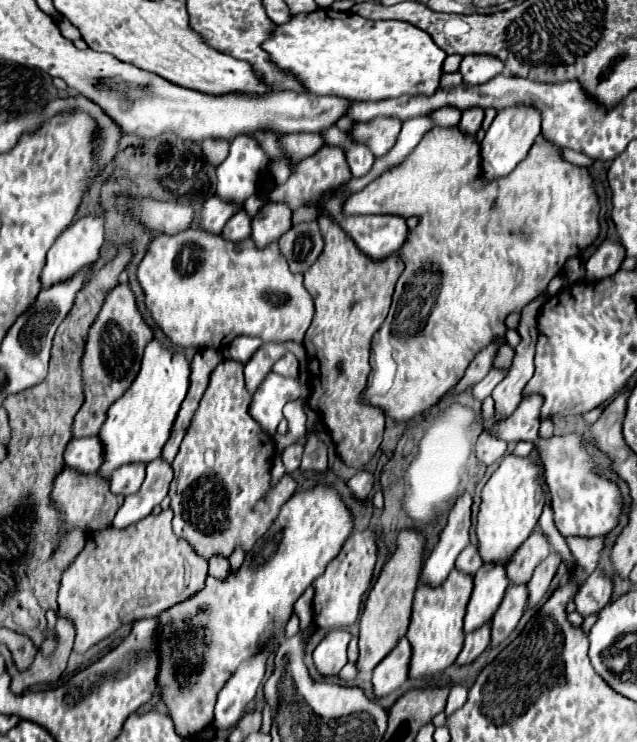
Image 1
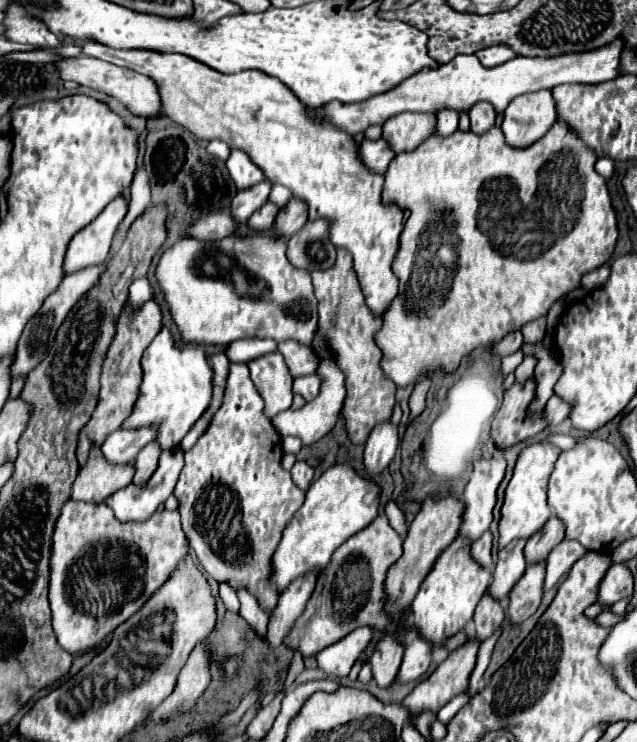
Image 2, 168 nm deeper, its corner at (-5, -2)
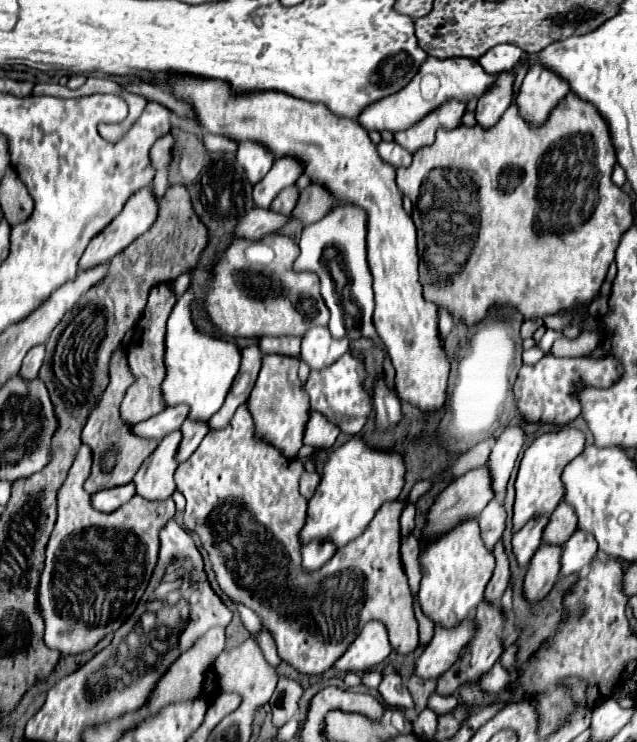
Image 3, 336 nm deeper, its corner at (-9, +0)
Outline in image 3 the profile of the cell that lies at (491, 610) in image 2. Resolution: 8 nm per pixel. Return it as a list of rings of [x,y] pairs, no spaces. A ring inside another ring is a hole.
[[[499,540],[493,548],[493,554],[497,558],[497,566],[495,566],[495,572],[493,572],[493,578],[489,580],[487,584],[487,590],[485,590],[485,600],[487,602],[493,602],[493,604],[499,604],[507,584],[509,584],[509,578],[511,578],[511,572],[509,572],[509,558],[505,554],[505,548],[503,548],[503,542]]]

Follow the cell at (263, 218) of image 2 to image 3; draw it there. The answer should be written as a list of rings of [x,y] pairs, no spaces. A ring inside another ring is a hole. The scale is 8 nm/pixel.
[[[289,186],[285,188],[271,204],[271,210],[279,212],[279,214],[285,214],[285,216],[291,216],[295,204],[297,204],[297,198],[299,198],[299,190],[295,186]]]

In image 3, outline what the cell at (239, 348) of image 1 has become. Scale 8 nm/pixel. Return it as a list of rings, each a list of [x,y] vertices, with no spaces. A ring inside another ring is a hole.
[[[263,336],[261,338],[263,354],[287,354],[299,358],[301,338],[297,336]]]

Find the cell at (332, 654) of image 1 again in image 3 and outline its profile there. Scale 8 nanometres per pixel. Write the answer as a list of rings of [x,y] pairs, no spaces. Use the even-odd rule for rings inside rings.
[[[371,620],[365,624],[361,634],[349,646],[349,650],[337,660],[335,668],[341,672],[367,672],[379,666],[391,654],[385,624]]]

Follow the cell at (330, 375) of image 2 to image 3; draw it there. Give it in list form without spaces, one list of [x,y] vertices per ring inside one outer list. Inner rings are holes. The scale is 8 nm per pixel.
[[[311,410],[303,442],[313,448],[329,450],[335,444],[337,436],[339,436],[339,428],[335,424],[331,424],[329,420],[325,420],[325,416],[321,416],[319,412]]]

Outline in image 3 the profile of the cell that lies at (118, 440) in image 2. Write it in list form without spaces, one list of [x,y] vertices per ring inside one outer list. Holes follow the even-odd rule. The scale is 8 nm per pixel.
[[[177,404],[173,408],[165,408],[157,416],[151,416],[139,424],[135,424],[133,432],[143,438],[165,438],[169,432],[179,430],[185,418],[189,416],[189,404]]]

